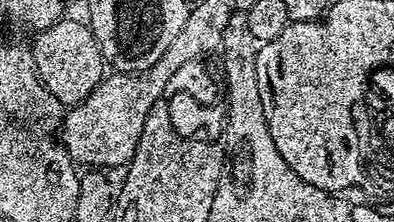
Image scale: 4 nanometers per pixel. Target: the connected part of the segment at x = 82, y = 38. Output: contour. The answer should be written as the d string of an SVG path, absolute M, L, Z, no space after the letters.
M64 16L54 25L37 31L34 37L30 49L39 78L65 107L80 103L100 83L106 72L106 63L91 27L81 19L72 20Z

